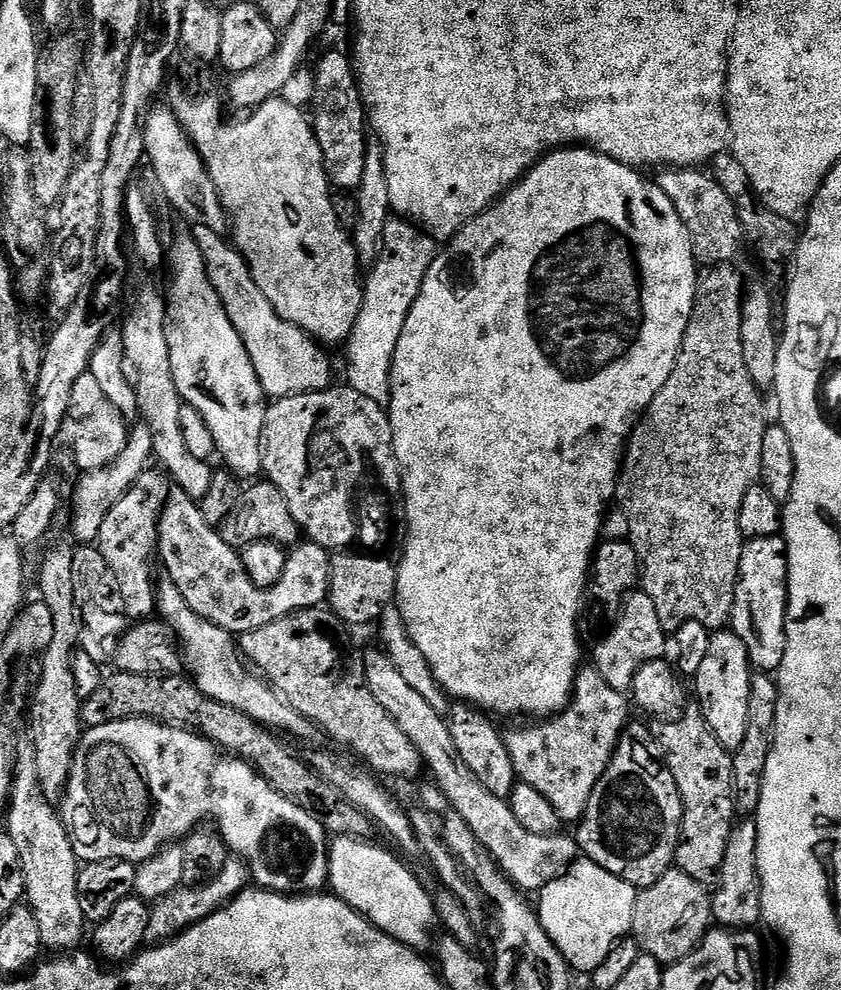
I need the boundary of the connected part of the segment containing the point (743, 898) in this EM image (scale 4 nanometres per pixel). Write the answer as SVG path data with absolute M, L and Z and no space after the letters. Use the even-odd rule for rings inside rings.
M744 818L733 827L726 842L726 858L722 858L720 874L715 881L710 899L713 921L724 930L752 930L760 919L760 885L756 870L756 851L758 850L758 830L755 819Z

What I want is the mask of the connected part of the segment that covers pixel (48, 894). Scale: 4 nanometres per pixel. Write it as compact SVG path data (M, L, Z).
M34 766L17 767L8 799L6 831L12 837L22 866L25 897L35 914L41 947L57 952L73 951L82 940L86 921L80 908L78 875L80 862L76 859L63 819L44 796Z

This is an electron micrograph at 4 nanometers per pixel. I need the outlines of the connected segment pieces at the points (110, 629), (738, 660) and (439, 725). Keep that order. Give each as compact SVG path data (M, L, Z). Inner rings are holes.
M84 546L72 558L73 606L79 617L79 651L90 659L102 662L115 653L120 639L126 631L125 613L120 613L116 600L112 597L112 584L108 568L95 547Z
M720 630L711 637L709 649L706 658L702 661L694 683L696 683L696 700L701 714L704 716L705 722L710 726L710 730L714 734L714 738L718 738L718 742L730 754L738 751L742 746L742 738L746 738L746 718L750 718L750 686L752 685L752 677L754 669L748 661L746 646L739 640L735 633L731 630Z
M419 695L413 696L408 703L403 702L404 705L398 700L387 701L386 711L396 728L402 730L404 737L416 747L416 753L420 755L427 771L428 768L432 771L436 779L433 780L435 787L440 789L443 799L452 803L449 805L467 822L476 840L488 850L501 871L521 891L538 892L550 881L563 876L577 861L580 852L575 839L569 835L542 836L530 833L532 831L516 819L511 807L503 799L485 792L465 773L460 761L456 759L450 747L445 717L433 708L425 708L423 700Z

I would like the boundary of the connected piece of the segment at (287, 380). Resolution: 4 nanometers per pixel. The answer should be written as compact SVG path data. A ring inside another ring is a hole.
M206 226L193 227L190 233L202 252L206 269L215 278L215 289L220 295L225 314L229 316L229 322L233 324L254 366L264 396L285 400L288 396L325 391L332 380L332 364L324 353L327 351L300 329L285 324L273 312L267 301L258 295L256 283L253 282L244 259L223 235L207 229Z

